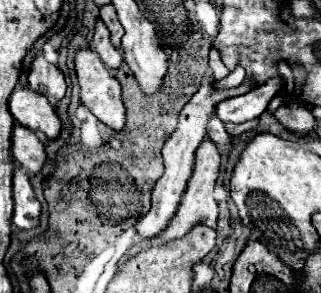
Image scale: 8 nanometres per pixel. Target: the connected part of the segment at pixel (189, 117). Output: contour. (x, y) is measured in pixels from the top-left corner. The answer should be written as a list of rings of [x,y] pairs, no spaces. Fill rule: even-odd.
[[[208,69],[204,79],[202,79],[202,85],[200,89],[196,91],[196,95],[186,103],[186,107],[182,109],[180,113],[180,121],[178,121],[178,129],[174,131],[174,135],[166,141],[164,149],[162,149],[162,159],[164,159],[164,173],[162,177],[156,181],[154,189],[152,189],[152,205],[150,205],[150,211],[140,217],[136,221],[136,227],[138,227],[138,235],[140,239],[148,239],[148,237],[154,237],[156,233],[160,233],[160,229],[166,225],[166,221],[170,221],[172,213],[176,211],[176,205],[180,201],[180,193],[184,191],[184,185],[188,183],[188,177],[192,173],[192,163],[194,163],[194,151],[198,149],[198,145],[204,141],[206,137],[206,123],[208,123],[208,117],[214,115],[214,105],[218,101],[224,101],[228,97],[234,97],[234,95],[240,95],[244,91],[240,91],[240,85],[234,87],[234,89],[228,89],[228,91],[214,91],[210,87],[210,83],[214,81],[212,77],[212,71]]]

